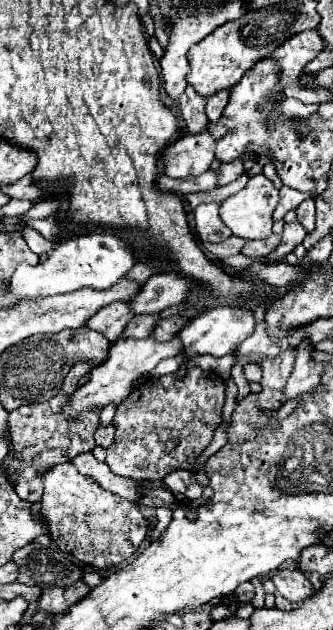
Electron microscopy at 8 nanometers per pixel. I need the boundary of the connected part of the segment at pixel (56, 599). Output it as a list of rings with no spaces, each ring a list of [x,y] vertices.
[[[86,584],[42,590],[42,594],[38,598],[38,610],[46,612],[46,614],[66,614],[88,592],[90,592],[90,588]]]

